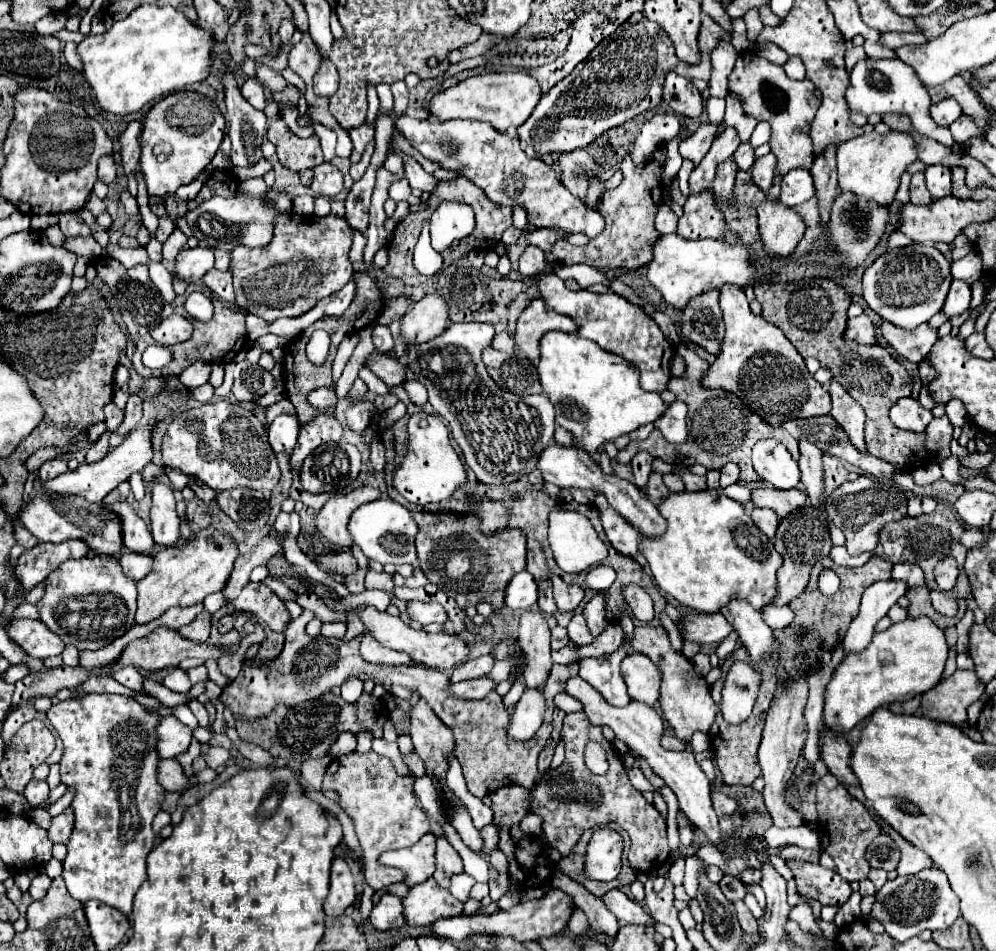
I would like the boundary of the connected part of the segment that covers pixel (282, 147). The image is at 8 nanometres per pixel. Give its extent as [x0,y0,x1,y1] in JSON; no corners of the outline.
[267,119,323,171]

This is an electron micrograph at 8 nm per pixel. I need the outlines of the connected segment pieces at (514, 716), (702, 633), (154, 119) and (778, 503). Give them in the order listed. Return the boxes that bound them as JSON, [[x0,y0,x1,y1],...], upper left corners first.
[[507,689,545,741],[683,613,733,643],[139,91,225,197],[751,489,807,519]]

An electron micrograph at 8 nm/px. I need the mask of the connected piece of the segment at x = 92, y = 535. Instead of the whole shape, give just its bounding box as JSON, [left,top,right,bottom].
[21,491,123,555]

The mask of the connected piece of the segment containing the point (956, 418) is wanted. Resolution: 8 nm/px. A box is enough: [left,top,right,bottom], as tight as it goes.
[945,399,967,427]

